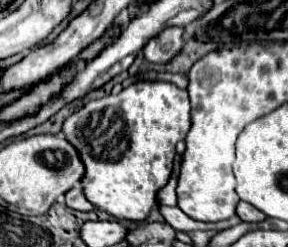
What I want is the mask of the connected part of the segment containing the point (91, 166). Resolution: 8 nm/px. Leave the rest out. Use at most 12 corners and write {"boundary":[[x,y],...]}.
{"boundary":[[135,82],[61,128],[85,198],[143,222],[191,128],[189,94]]}

